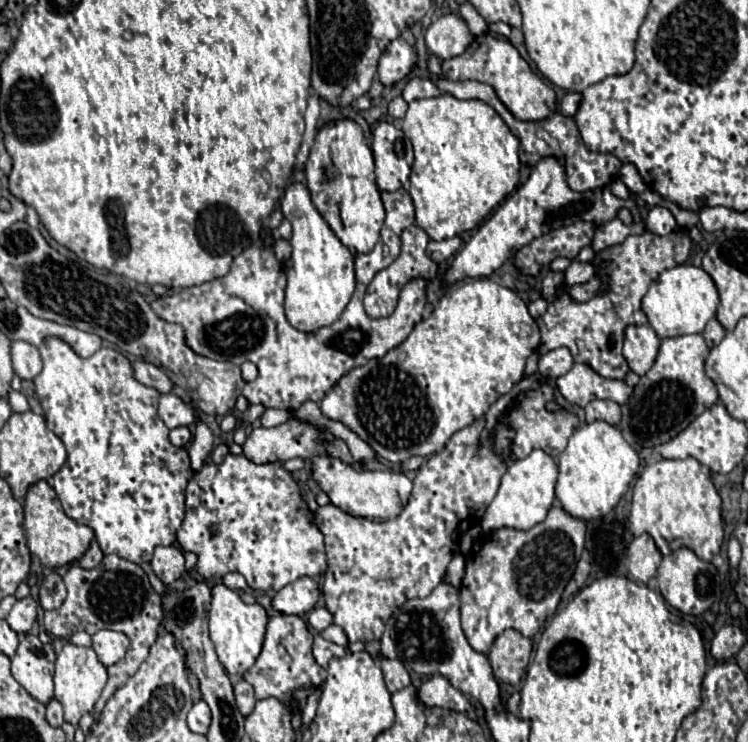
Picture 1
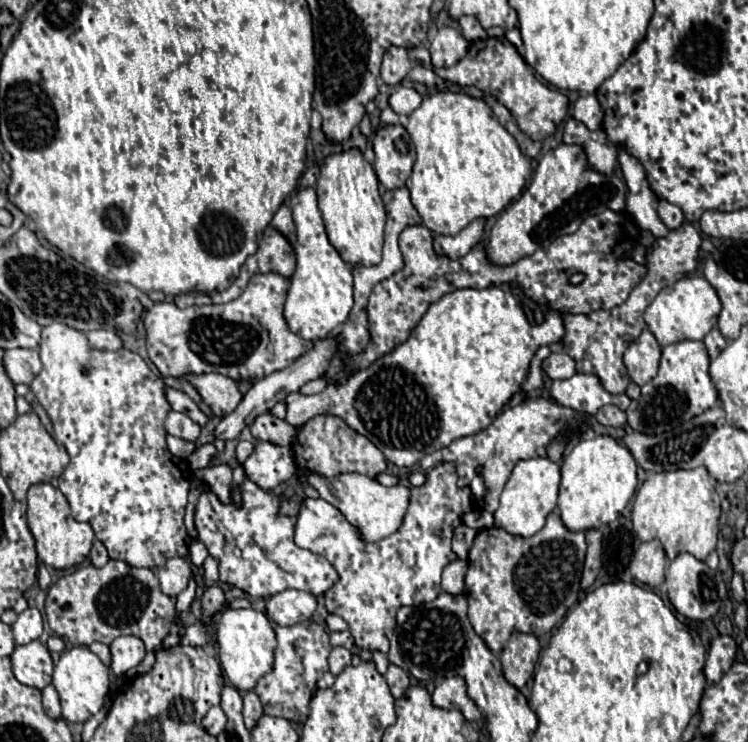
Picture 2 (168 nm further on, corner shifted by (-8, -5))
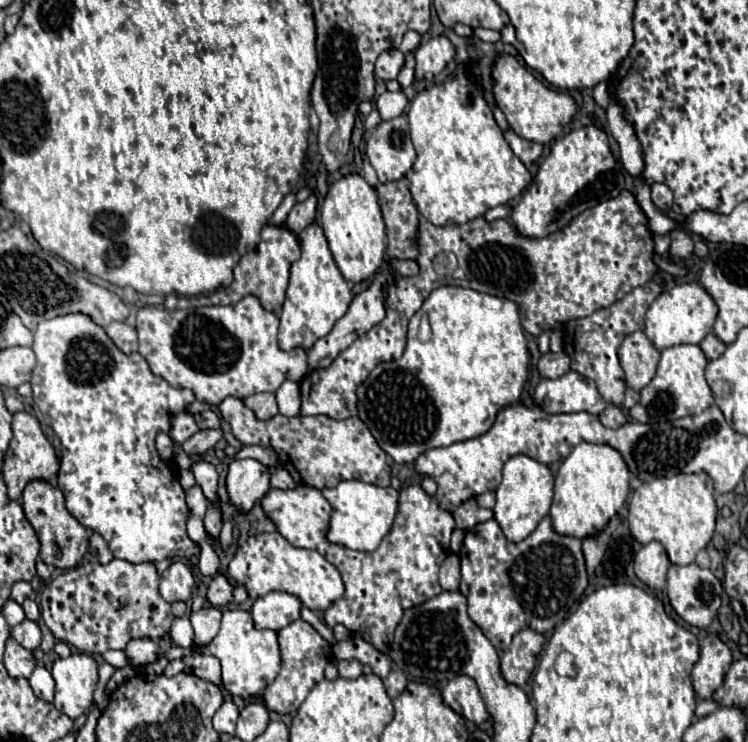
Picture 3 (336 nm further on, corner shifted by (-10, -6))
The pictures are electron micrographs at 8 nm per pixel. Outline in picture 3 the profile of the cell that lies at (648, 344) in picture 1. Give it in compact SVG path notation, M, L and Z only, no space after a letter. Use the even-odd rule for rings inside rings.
M634 332L622 342L618 358L620 366L626 370L626 384L634 390L642 390L654 378L660 352L652 346L644 332Z

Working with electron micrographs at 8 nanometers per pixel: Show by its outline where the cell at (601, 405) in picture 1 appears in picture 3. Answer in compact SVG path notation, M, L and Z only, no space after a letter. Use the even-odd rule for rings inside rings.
M610 404L610 406L600 414L600 422L602 422L606 428L620 428L620 426L626 422L626 414L624 414L618 406Z

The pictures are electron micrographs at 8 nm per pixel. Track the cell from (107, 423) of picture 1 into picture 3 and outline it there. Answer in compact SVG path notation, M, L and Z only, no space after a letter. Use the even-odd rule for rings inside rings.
M58 316L54 320L44 320L42 324L38 324L36 332L34 332L34 344L32 350L38 358L38 364L32 372L32 392L34 392L34 402L40 408L40 412L44 414L44 420L48 426L52 426L52 430L56 432L56 436L62 442L62 464L60 464L60 472L58 472L58 488L64 492L66 498L66 508L68 512L86 528L98 532L110 546L114 558L132 562L132 564L140 564L140 562L158 562L158 560L172 560L172 558L190 558L194 554L200 552L200 548L188 538L186 534L186 518L188 518L188 504L186 504L186 494L184 488L180 486L178 474L172 470L172 466L160 458L158 450L156 450L156 436L160 432L170 432L170 418L178 412L184 412L196 398L194 392L186 390L186 388L174 388L170 386L164 378L154 376L150 372L148 362L144 360L144 356L140 356L138 352L134 354L124 354L120 352L114 342L106 336L104 328L94 324L88 316Z

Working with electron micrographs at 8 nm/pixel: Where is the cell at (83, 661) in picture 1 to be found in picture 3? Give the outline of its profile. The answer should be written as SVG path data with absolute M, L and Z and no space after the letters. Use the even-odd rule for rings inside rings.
M84 652L58 658L52 666L52 676L56 680L54 706L72 720L86 714L98 686L98 662Z

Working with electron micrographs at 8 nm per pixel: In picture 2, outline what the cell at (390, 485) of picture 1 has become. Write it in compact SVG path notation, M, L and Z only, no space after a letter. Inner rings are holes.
M310 473L308 479L310 479L310 485L318 491L318 495L324 501L332 503L348 519L348 523L356 527L360 539L364 539L366 543L376 543L392 535L402 525L402 519L408 509L408 499L410 499L410 489L404 485L384 487L376 479L370 479L366 475L356 475L356 473L336 475L332 479Z

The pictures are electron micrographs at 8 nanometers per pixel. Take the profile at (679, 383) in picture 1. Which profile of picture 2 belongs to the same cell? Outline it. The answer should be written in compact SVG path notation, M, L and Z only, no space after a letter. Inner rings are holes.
M680 341L662 347L662 359L656 377L642 387L640 399L632 401L632 405L626 409L628 425L634 431L656 435L678 427L680 423L690 421L692 417L714 407L718 403L718 393L710 381L708 363L710 357L702 341Z

